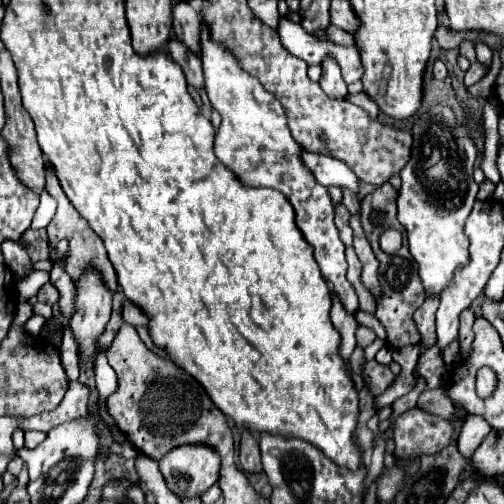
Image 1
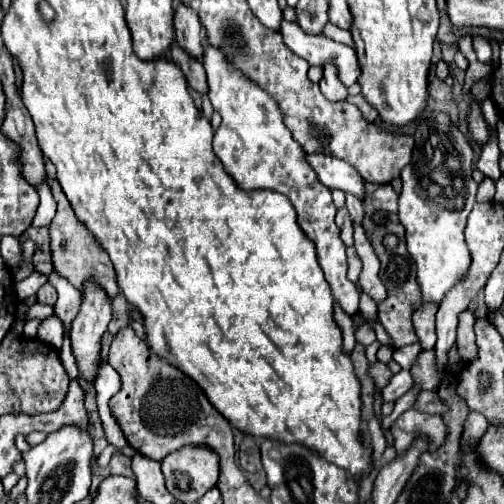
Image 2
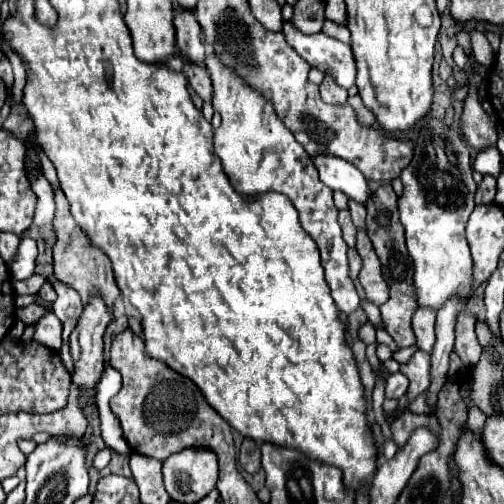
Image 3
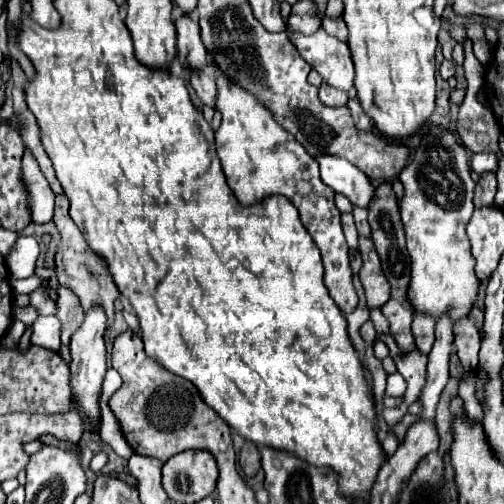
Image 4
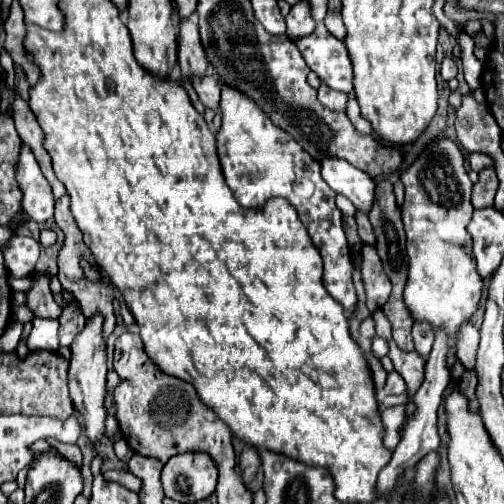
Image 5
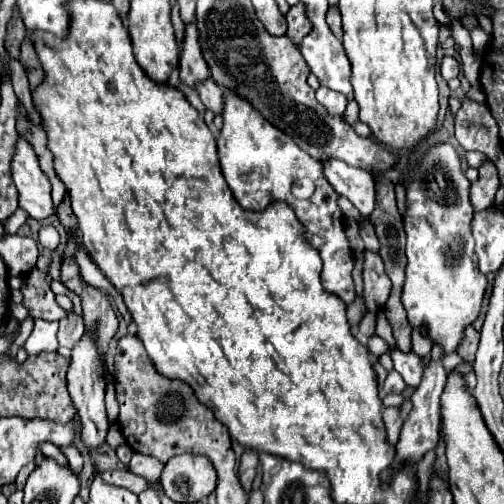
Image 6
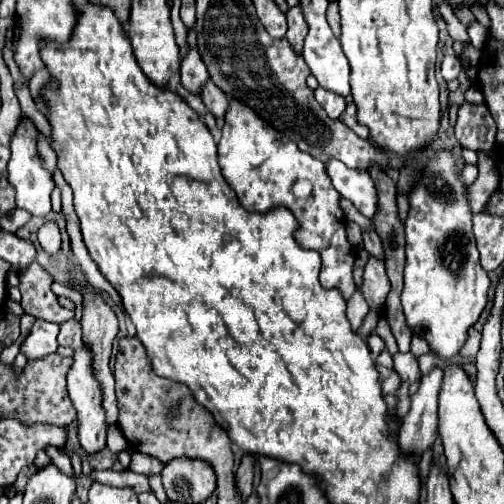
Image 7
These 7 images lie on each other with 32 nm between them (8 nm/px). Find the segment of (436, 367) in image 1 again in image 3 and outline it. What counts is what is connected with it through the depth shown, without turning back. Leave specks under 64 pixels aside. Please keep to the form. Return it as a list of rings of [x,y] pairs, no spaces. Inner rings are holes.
[[[418,350],[408,364],[404,364],[400,368],[400,372],[404,372],[410,378],[410,388],[408,388],[408,398],[414,400],[420,392],[424,392],[424,388],[428,388],[430,384],[430,354]]]

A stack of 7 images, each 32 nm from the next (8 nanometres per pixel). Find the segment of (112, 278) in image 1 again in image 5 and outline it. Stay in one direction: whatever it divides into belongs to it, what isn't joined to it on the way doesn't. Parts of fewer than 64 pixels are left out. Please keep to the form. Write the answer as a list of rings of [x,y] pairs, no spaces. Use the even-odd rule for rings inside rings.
[[[62,196],[62,198],[56,202],[54,220],[56,220],[58,228],[64,232],[64,244],[62,244],[62,248],[58,250],[58,280],[60,280],[62,288],[70,290],[70,292],[76,296],[76,300],[80,302],[80,308],[82,308],[82,312],[84,312],[86,318],[92,316],[92,314],[96,314],[96,312],[100,312],[100,314],[104,316],[104,334],[102,334],[102,336],[104,336],[104,340],[106,340],[106,338],[112,334],[114,326],[116,326],[116,316],[114,316],[114,308],[112,308],[112,300],[114,300],[114,296],[116,296],[116,288],[114,288],[114,286],[110,284],[110,280],[104,276],[104,272],[102,272],[100,266],[96,264],[90,248],[84,244],[82,232],[78,230],[76,222],[74,222],[74,218],[72,218],[72,214],[70,214],[70,198],[68,198],[68,196]],[[80,260],[90,262],[90,264],[102,274],[102,280],[100,280],[100,282],[88,280],[86,274],[84,274],[84,270],[82,270],[82,266],[80,266]]]

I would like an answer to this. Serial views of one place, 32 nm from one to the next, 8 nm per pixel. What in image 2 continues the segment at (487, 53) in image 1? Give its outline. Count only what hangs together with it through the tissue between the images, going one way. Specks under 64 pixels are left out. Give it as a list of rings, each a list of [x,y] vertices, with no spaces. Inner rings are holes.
[[[474,38],[474,50],[476,50],[476,56],[480,62],[484,62],[484,64],[492,62],[492,48],[484,38]]]

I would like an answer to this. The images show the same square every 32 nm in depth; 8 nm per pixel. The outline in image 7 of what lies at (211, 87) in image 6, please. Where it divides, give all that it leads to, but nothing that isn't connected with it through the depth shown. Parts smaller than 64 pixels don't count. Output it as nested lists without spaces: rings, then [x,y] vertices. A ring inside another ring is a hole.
[[[210,80],[204,84],[204,88],[200,90],[200,98],[204,102],[204,106],[216,116],[224,116],[226,108],[228,108],[228,98],[224,96],[224,92],[220,92],[220,88],[216,88],[216,84],[212,84]]]

